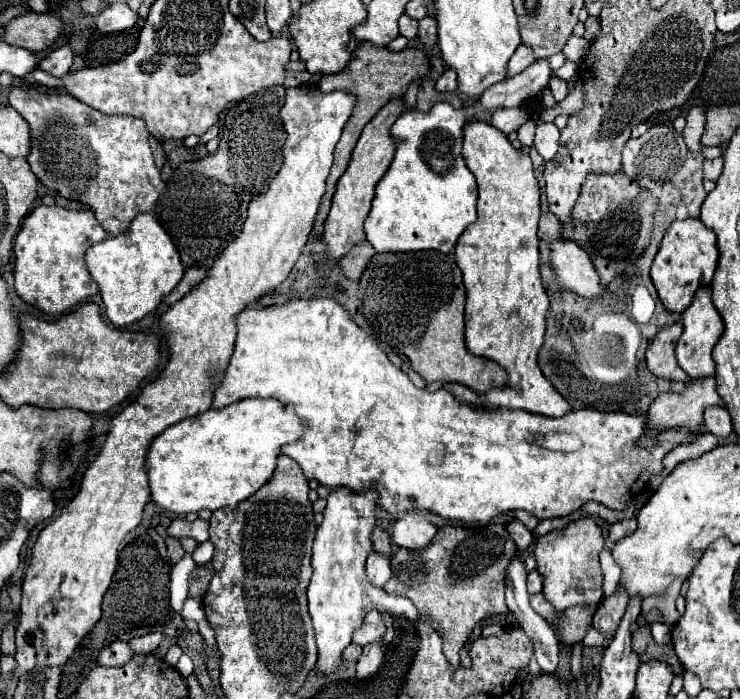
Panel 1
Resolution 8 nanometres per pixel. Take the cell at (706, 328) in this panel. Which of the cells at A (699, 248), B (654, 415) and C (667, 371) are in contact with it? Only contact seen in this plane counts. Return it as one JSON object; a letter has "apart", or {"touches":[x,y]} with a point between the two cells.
{"A":{"touches":[693,296]},"B":{"touches":[701,379]},"C":{"touches":[675,353]}}

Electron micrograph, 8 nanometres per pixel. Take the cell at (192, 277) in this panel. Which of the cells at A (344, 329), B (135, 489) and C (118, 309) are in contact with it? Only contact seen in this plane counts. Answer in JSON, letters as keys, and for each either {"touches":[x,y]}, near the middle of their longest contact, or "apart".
{"A":"apart","B":{"touches":[186,293]},"C":{"touches":[172,289]}}

